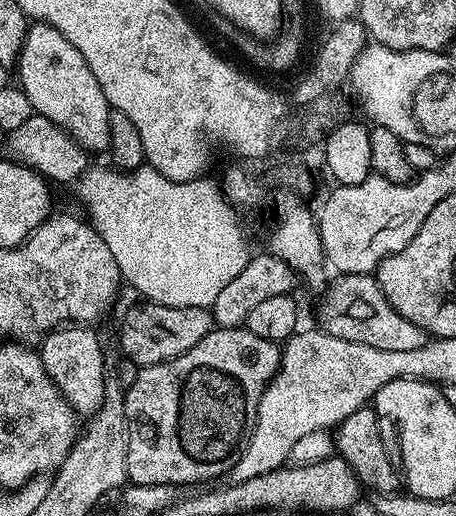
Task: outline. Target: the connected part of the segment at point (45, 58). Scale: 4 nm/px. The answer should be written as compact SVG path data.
M34 22L26 31L24 48L18 53L18 65L16 67L17 85L21 86L24 96L32 100L34 113L52 120L64 132L68 132L75 138L88 152L94 150L109 151L110 148L110 111L111 107L104 96L104 88L100 88L100 80L92 76L92 68L88 68L88 60L56 32L47 22Z

